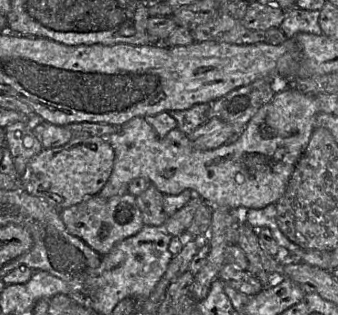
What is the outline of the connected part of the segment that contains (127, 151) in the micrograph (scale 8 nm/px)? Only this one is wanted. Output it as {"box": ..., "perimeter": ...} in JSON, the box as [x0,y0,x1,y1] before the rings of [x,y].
{"box":[98,83,319,211],"perimeter":[[[281,83],[273,98],[258,110],[234,143],[225,143],[212,150],[194,148],[188,136],[177,127],[167,135],[159,136],[145,119],[134,118],[107,137],[114,150],[115,159],[112,173],[98,195],[110,198],[128,193],[129,183],[142,177],[148,179],[164,195],[194,190],[213,207],[230,207],[244,211],[276,204],[284,194],[291,174],[316,128],[316,117],[319,113],[319,103],[315,96],[285,87]]]}

